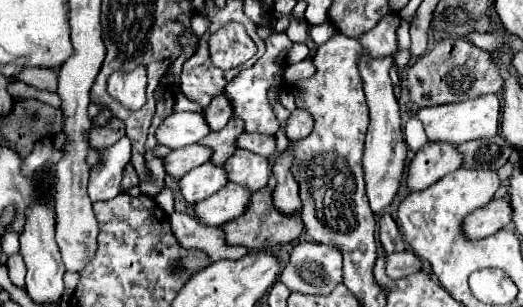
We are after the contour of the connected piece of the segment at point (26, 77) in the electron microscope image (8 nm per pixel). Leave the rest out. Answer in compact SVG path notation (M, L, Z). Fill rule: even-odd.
M26 68L16 78L22 80L22 82L26 82L28 86L34 86L38 90L48 90L48 92L56 92L56 86L58 86L58 72L56 70Z

